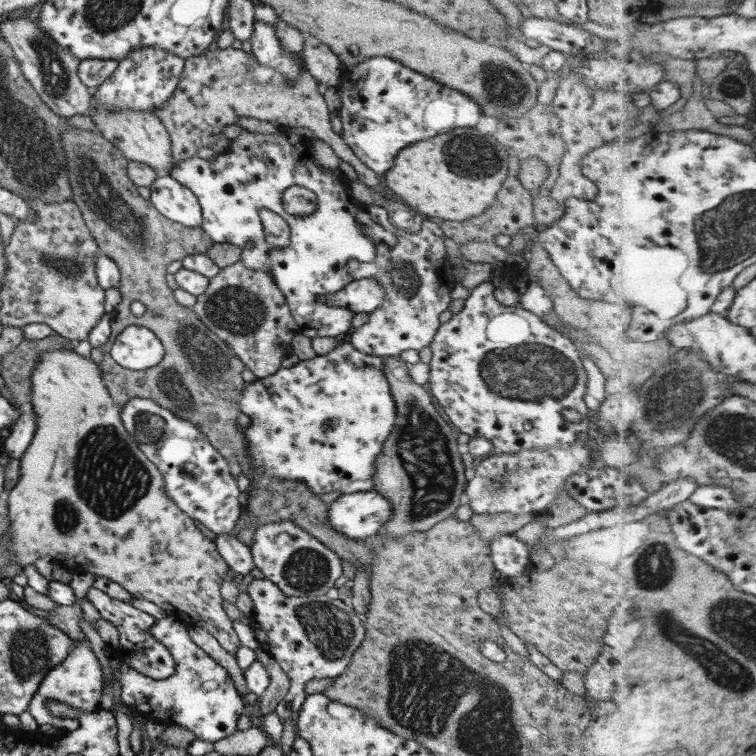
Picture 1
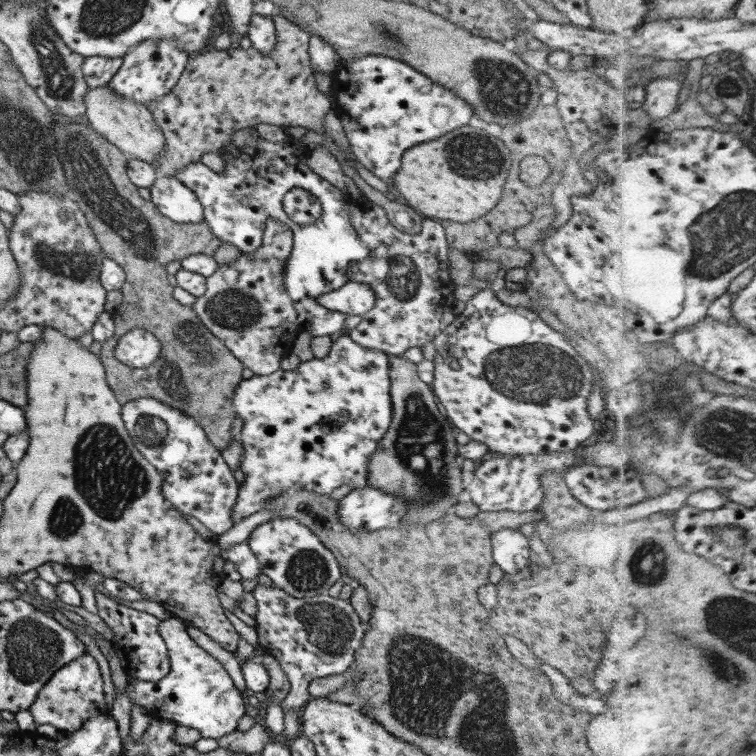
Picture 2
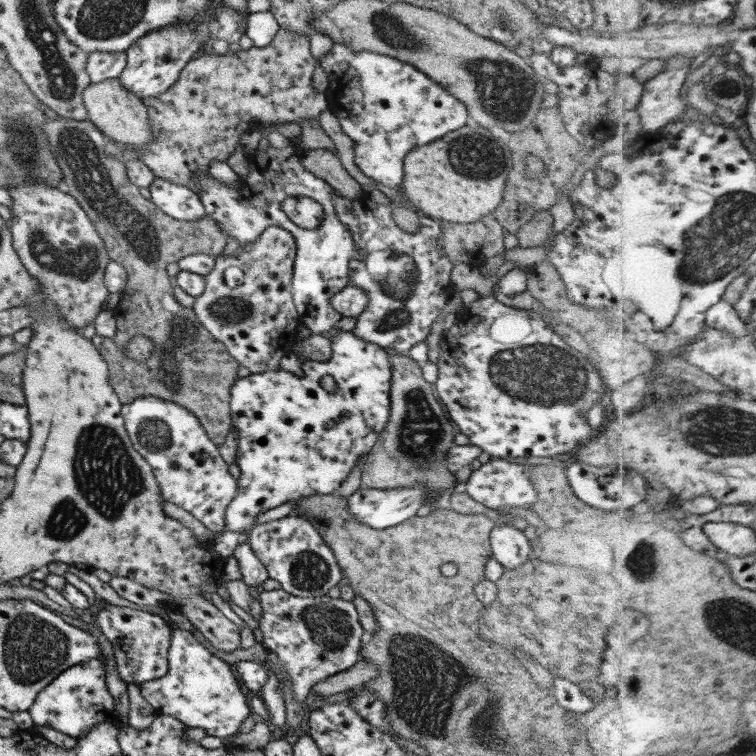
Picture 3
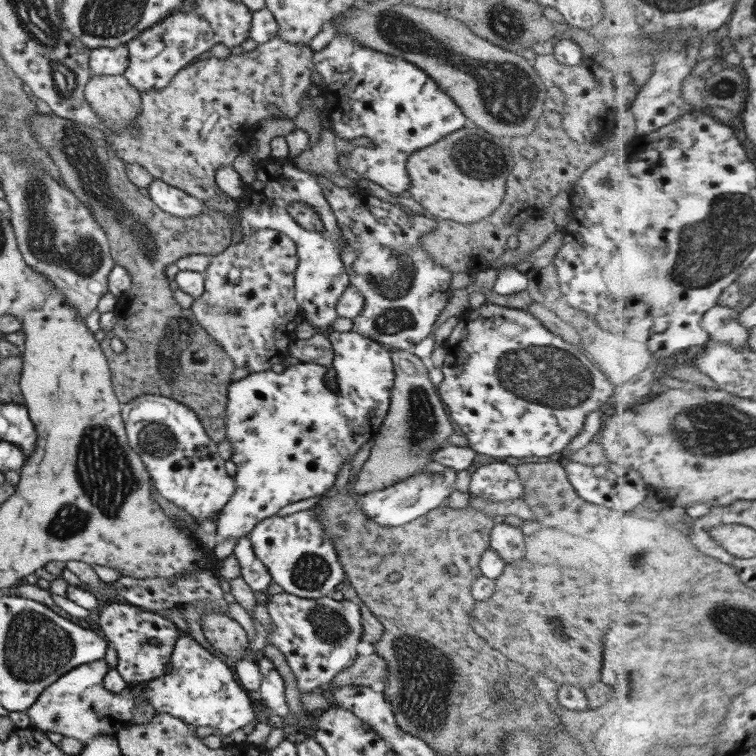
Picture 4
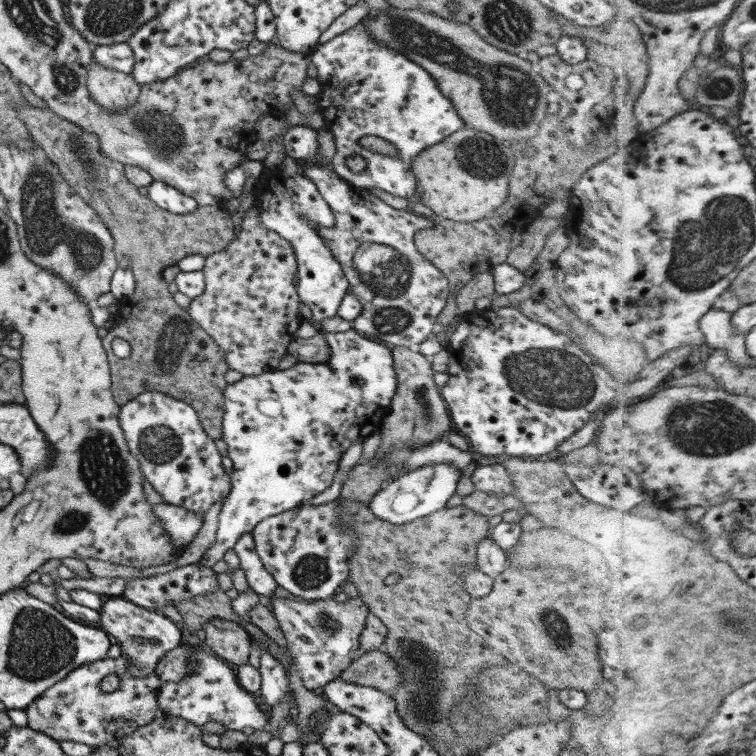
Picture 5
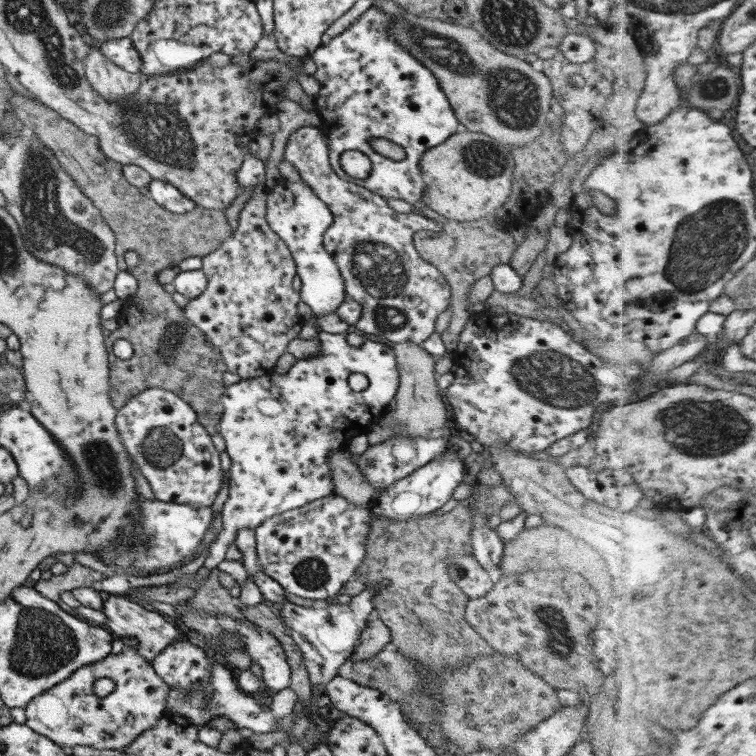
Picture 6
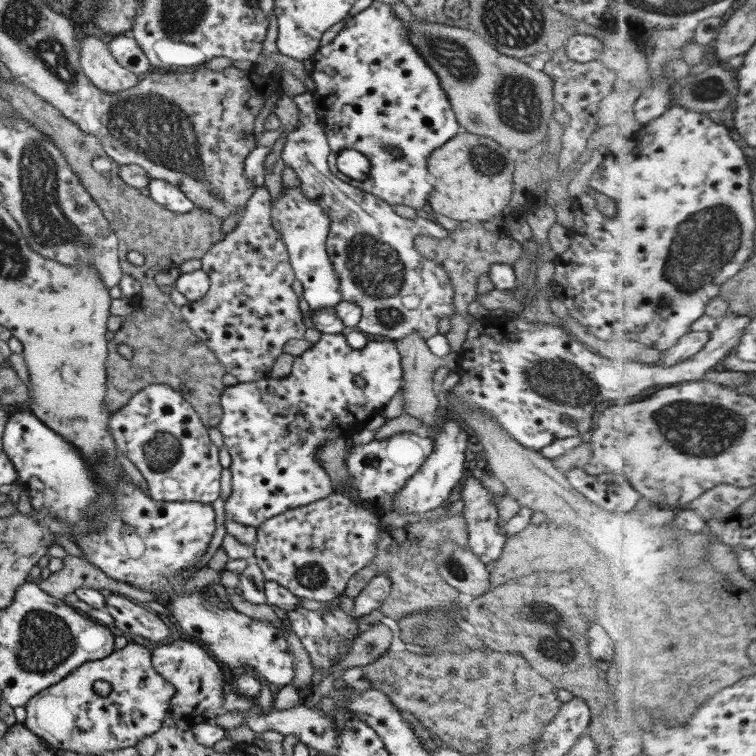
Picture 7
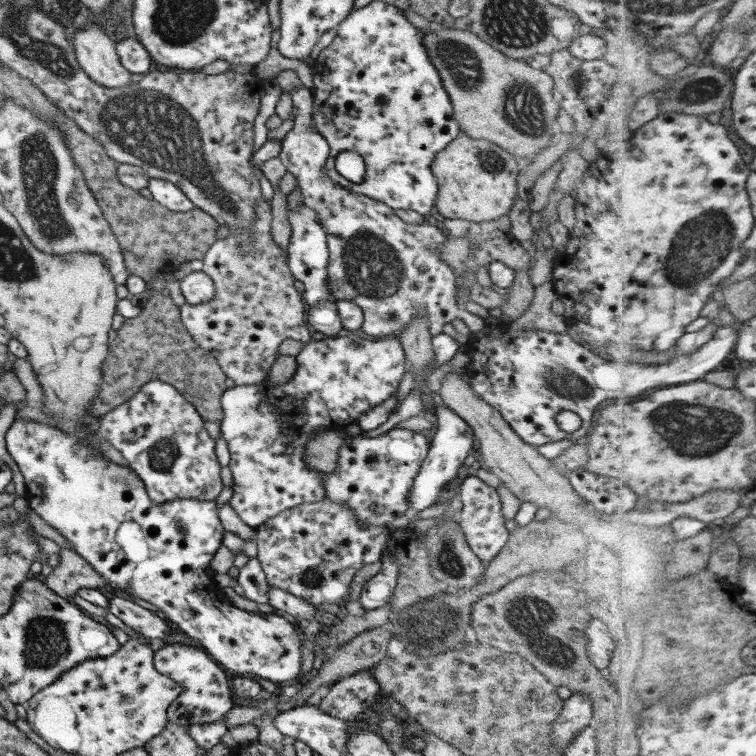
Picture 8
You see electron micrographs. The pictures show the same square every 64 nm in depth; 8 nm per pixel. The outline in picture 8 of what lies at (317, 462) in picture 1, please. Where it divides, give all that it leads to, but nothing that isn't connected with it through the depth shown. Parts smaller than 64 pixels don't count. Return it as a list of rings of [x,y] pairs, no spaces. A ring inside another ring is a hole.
[[[341,333],[334,337],[326,337],[319,341],[311,340],[302,347],[302,350],[296,356],[296,360],[297,369],[294,376],[290,379],[290,382],[274,384],[265,379],[258,384],[245,384],[244,386],[235,385],[234,387],[227,388],[221,396],[221,407],[224,416],[220,421],[221,434],[228,443],[229,452],[231,454],[229,470],[231,471],[233,478],[233,496],[228,503],[230,503],[236,516],[252,529],[260,526],[260,524],[263,524],[271,517],[277,516],[280,512],[284,512],[286,509],[297,507],[299,504],[322,501],[326,498],[326,489],[324,489],[324,484],[322,484],[324,482],[324,472],[310,469],[310,467],[306,465],[306,444],[310,442],[310,437],[316,431],[324,429],[341,432],[341,425],[343,422],[346,422],[346,420],[356,422],[357,418],[363,412],[369,411],[372,407],[376,407],[380,403],[388,400],[390,396],[397,392],[400,380],[402,380],[402,376],[404,376],[404,373],[406,372],[404,362],[407,362],[404,349],[402,348],[401,335],[388,335],[374,341],[366,339],[355,341],[353,337],[347,333]]]

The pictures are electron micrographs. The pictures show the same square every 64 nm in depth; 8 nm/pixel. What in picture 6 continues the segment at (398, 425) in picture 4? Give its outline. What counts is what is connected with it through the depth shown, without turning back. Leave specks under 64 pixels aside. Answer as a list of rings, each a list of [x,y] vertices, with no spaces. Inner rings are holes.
[[[394,343],[396,362],[399,372],[399,389],[394,397],[393,410],[387,413],[380,422],[380,426],[388,428],[394,424],[404,424],[397,435],[390,437],[430,437],[447,432],[451,421],[446,416],[446,406],[436,388],[438,375],[434,366],[440,356],[434,356],[424,350],[422,345],[411,343]],[[334,450],[330,453],[329,466],[332,471],[335,494],[359,507],[369,507],[379,496],[376,489],[364,477],[364,472],[352,466],[349,452]]]

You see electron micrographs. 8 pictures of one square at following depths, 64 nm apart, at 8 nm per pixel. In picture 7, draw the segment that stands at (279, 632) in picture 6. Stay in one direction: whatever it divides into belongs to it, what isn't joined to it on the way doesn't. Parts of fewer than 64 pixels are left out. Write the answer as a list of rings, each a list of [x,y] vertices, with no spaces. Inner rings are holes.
[[[231,593],[229,596],[230,603],[236,611],[254,620],[274,623],[277,627],[282,627],[287,632],[287,639],[290,643],[289,650],[294,655],[295,675],[292,685],[299,690],[302,700],[310,698],[312,690],[308,689],[307,684],[312,682],[312,674],[314,674],[315,668],[311,663],[308,651],[303,647],[302,641],[282,624],[282,622],[288,622],[288,620],[280,618],[278,612],[268,603],[252,604],[252,602],[246,602],[240,594],[235,593]]]

